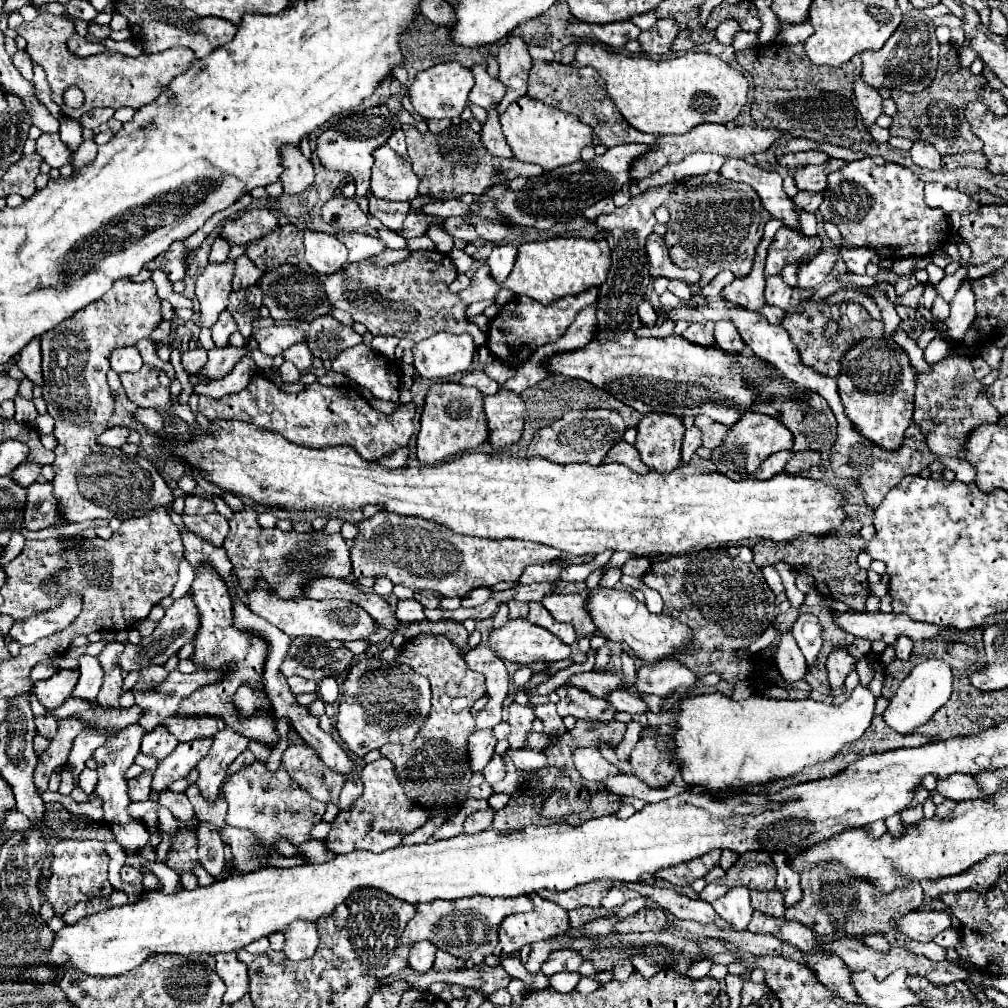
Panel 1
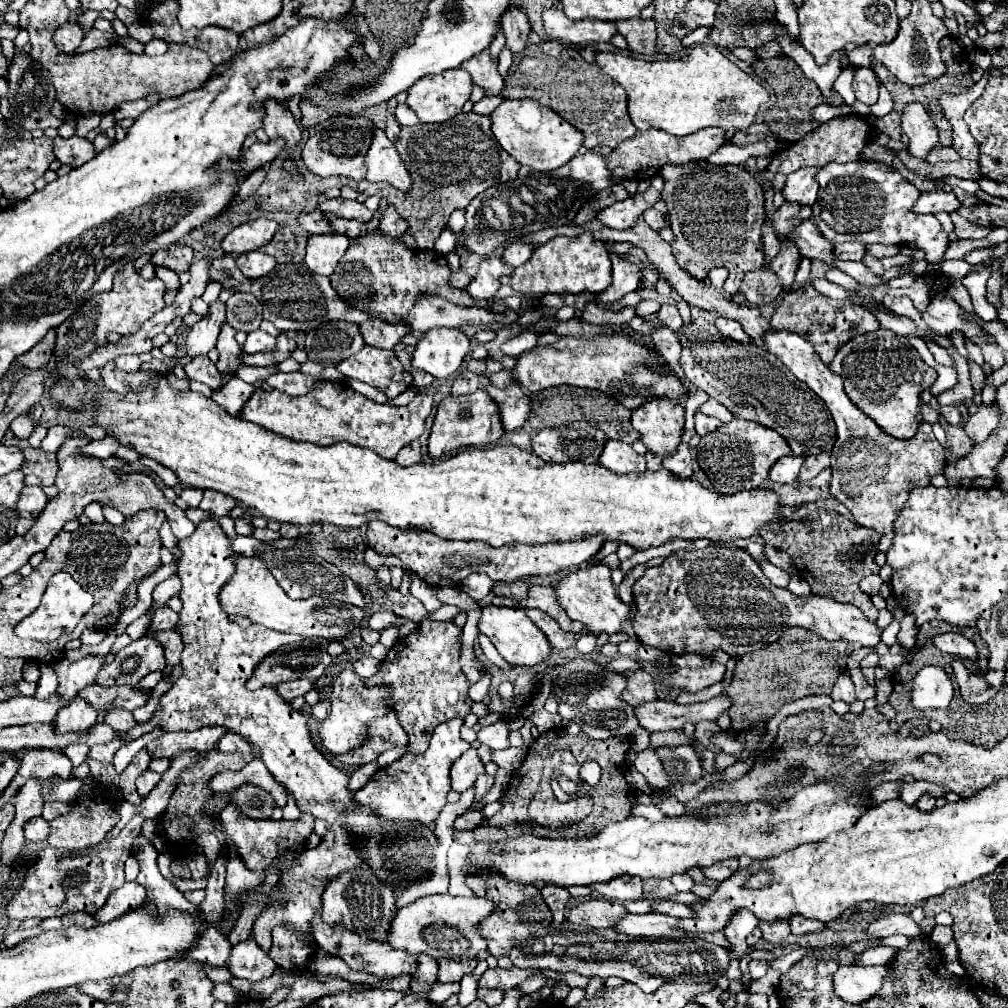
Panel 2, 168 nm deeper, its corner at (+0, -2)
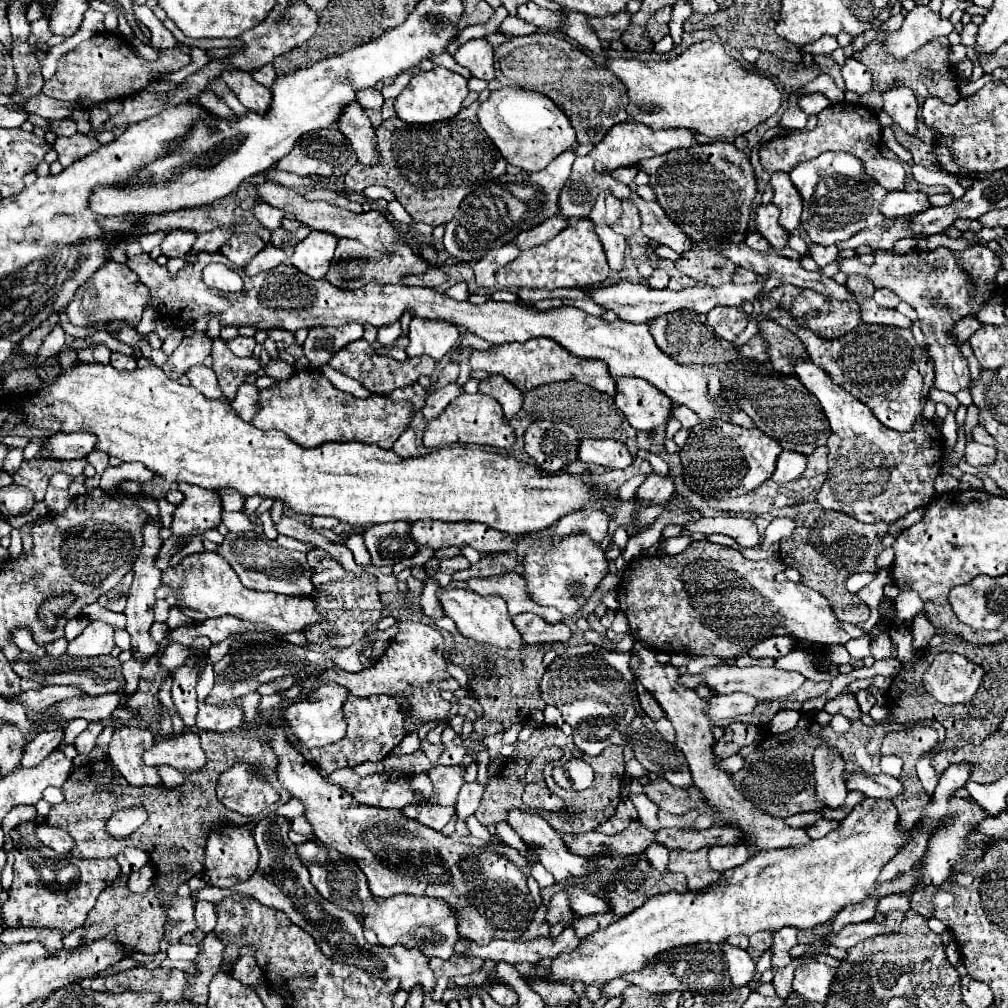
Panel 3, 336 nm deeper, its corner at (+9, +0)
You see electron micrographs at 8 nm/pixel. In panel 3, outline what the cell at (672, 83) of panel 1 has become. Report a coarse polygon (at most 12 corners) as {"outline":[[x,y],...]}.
{"outline":[[713,40],[609,58],[629,120],[733,140],[781,92]]}

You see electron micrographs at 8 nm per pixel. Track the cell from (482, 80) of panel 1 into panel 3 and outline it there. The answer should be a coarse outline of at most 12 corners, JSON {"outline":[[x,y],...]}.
{"outline":[[465,42],[453,58],[475,78],[495,76],[493,46]]}

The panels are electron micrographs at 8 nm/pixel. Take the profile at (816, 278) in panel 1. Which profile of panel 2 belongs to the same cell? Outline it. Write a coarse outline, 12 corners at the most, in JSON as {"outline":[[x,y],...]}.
{"outline":[[844,242],[834,248],[838,260],[862,260],[864,242]]}

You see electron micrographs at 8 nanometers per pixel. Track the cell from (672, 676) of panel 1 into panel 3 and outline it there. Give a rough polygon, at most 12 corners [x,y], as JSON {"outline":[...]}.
{"outline":[[717,666],[701,678],[717,694],[785,698],[805,682],[799,672]]}

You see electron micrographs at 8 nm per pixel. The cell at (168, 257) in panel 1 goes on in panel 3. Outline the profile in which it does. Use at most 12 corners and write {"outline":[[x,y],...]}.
{"outline":[[171,230],[163,254],[185,258],[195,244],[195,232]]}

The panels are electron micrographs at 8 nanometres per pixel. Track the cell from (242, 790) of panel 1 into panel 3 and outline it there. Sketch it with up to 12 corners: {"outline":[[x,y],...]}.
{"outline":[[253,824],[223,826],[207,840],[203,878],[231,888],[251,878]]}

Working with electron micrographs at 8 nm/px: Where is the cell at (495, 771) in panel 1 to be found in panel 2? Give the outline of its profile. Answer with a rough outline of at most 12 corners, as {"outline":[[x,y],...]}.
{"outline":[[482,774],[476,780],[476,802],[492,788],[494,776]]}

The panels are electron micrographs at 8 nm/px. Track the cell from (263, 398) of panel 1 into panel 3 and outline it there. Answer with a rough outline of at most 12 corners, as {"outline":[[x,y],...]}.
{"outline":[[319,370],[261,390],[253,426],[303,448],[391,448],[413,410]]}

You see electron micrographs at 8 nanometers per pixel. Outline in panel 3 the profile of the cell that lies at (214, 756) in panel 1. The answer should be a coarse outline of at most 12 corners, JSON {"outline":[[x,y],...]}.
{"outline":[[197,902],[197,928],[181,938],[183,944],[201,944],[215,928],[217,914],[211,902]]}

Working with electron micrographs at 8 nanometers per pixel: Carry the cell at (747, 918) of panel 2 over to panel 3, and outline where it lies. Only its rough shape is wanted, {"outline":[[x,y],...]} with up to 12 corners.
{"outline":[[723,944],[733,986],[749,986],[755,964],[745,950]]}

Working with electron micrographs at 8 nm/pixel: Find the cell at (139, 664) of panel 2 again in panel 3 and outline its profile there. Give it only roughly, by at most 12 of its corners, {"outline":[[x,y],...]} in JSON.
{"outline":[[21,652],[11,668],[41,686],[107,694],[125,684],[115,656]]}

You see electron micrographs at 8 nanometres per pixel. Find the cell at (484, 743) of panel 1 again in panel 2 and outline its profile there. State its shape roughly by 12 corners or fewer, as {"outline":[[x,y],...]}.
{"outline":[[474,748],[452,764],[452,790],[464,792],[484,774]]}

